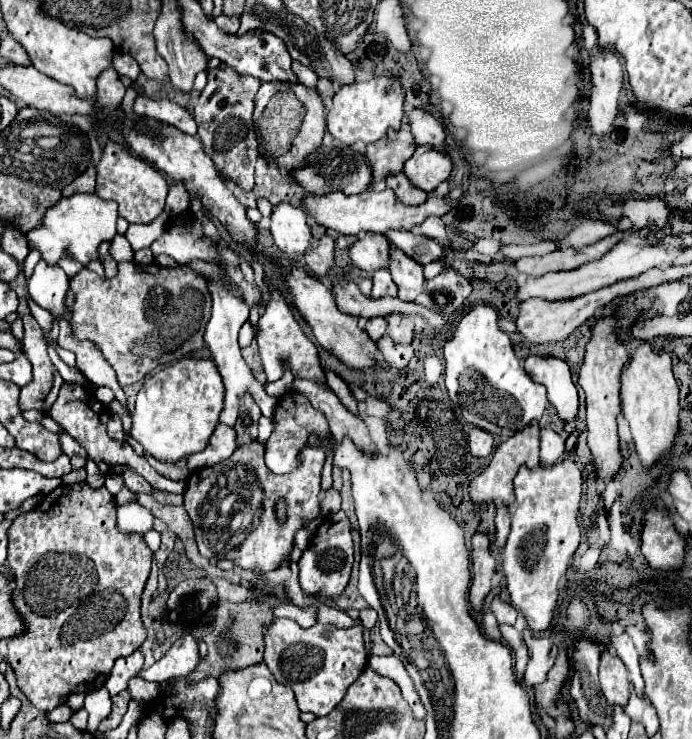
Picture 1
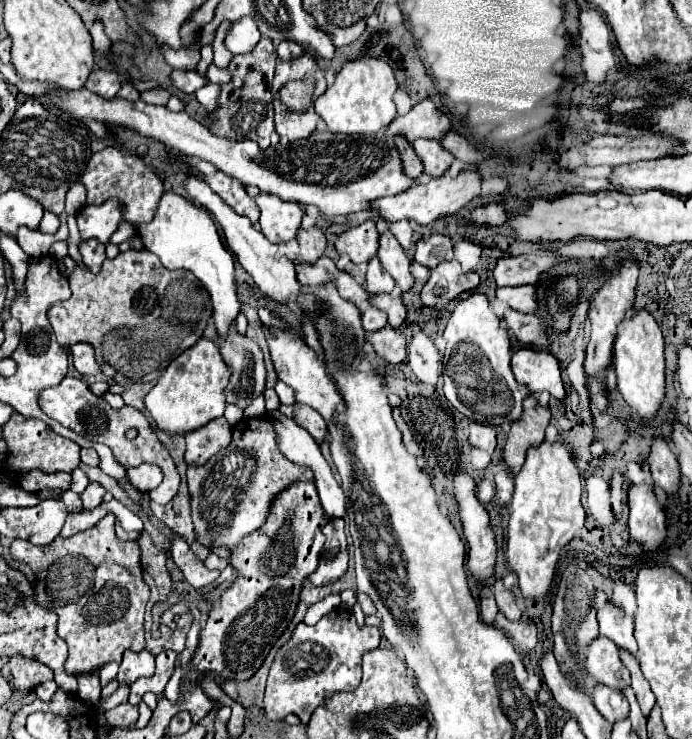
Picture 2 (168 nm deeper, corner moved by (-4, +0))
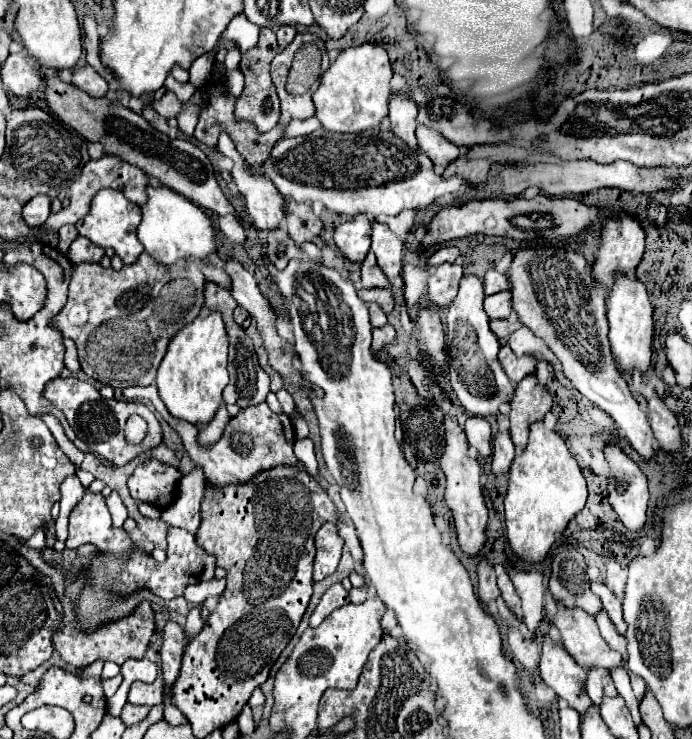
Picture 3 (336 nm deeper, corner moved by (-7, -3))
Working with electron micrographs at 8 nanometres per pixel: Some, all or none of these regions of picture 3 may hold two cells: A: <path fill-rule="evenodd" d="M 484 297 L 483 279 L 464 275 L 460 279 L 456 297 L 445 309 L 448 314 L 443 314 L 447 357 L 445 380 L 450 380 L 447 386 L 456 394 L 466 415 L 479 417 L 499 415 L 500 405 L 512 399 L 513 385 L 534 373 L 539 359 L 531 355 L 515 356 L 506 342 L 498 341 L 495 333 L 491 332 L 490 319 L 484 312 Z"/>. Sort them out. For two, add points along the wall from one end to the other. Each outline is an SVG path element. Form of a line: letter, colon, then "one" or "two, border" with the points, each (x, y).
A: two, border (502, 342), (498, 352), (499, 365), (513, 384)

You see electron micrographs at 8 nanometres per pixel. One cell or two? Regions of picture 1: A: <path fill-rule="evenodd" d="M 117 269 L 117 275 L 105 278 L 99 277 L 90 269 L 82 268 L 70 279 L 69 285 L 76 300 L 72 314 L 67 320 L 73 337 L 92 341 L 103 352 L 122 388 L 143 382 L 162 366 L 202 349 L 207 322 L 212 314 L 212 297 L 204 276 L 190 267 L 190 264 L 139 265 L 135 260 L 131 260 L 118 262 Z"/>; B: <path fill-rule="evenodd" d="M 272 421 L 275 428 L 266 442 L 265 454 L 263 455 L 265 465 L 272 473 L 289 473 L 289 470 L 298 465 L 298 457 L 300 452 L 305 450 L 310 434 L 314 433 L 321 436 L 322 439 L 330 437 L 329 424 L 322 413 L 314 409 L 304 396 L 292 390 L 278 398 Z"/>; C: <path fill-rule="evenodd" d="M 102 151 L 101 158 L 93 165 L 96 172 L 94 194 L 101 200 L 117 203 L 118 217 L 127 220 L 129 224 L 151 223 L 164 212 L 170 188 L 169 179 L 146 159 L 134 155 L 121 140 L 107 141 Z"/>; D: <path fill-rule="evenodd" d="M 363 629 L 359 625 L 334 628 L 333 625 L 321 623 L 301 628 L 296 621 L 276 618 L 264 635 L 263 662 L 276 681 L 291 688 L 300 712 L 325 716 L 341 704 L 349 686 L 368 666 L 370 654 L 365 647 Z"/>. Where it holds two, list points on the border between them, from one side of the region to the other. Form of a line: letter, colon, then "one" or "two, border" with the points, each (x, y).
A: one
B: one
C: one
D: one

